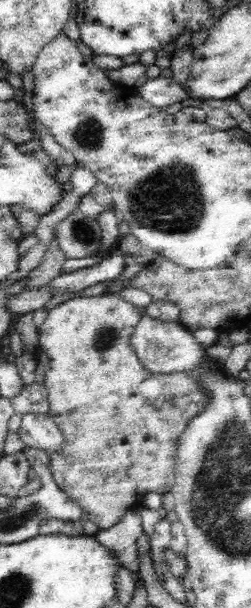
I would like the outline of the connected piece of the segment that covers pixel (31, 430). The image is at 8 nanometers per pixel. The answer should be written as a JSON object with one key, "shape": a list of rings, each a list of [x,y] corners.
{"shape":[[[23,414],[18,434],[26,445],[45,450],[47,453],[59,449],[63,443],[60,429],[46,414]]]}

